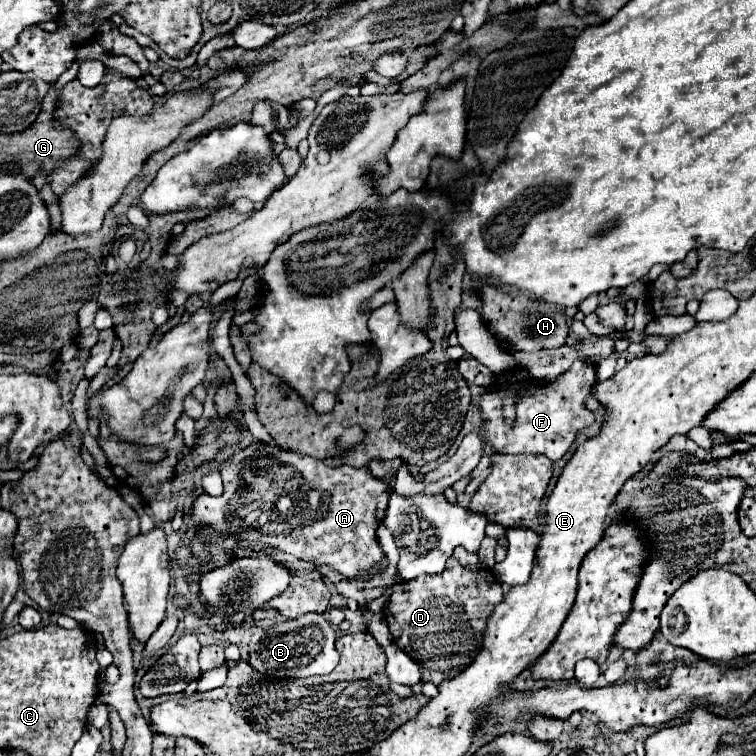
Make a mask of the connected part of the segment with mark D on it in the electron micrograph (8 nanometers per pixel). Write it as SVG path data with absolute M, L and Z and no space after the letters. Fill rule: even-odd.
M456 558L446 562L442 574L422 574L414 580L398 580L384 616L394 644L420 664L422 682L440 684L456 676L478 654L486 620L502 600L502 586L488 568L466 570Z

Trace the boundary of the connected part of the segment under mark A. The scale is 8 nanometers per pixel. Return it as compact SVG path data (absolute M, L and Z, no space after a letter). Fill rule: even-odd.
M256 442L256 444L252 444L252 446L244 448L244 450L238 450L236 456L222 466L222 480L224 480L224 494L222 494L222 496L214 498L214 496L204 494L204 496L200 496L200 498L196 500L194 510L192 510L192 518L190 518L192 528L186 532L186 538L196 536L196 534L200 532L200 524L204 524L204 526L210 528L210 530L220 530L220 532L224 532L224 534L230 534L230 536L238 538L238 540L244 542L244 544L248 542L248 546L262 544L262 546L270 546L270 548L276 548L276 550L284 550L284 552L294 554L296 558L302 558L302 560L308 560L308 562L328 564L328 566L332 566L336 572L344 574L346 578L358 576L360 570L368 570L370 566L382 562L382 558L384 558L382 548L378 546L378 540L376 540L376 528L380 526L380 522L382 522L382 518L384 518L386 502L388 502L388 496L390 496L392 488L386 484L386 480L374 478L374 476L368 472L368 468L352 468L352 466L346 466L346 464L334 468L334 466L326 466L326 464L320 462L320 460L314 460L314 458L308 458L308 456L300 456L300 454L296 454L296 452L282 450L282 448L278 448L278 446L270 446L270 444L260 444L260 442Z

